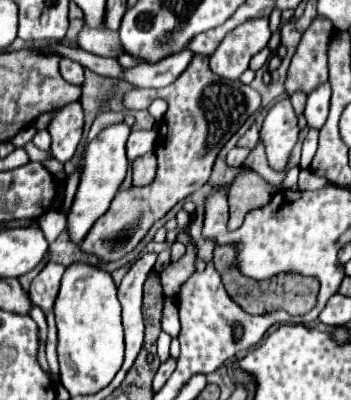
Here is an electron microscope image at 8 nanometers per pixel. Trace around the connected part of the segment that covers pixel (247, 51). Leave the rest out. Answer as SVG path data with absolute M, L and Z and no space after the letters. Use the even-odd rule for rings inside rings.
M268 19L246 21L222 39L218 51L210 55L210 69L226 79L238 79L248 69L250 57L266 47L270 35Z

